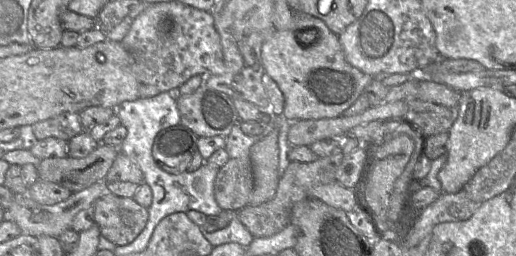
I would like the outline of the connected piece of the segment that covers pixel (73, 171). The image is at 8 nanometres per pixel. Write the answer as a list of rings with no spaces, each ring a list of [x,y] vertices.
[[[99,144],[85,158],[46,158],[36,166],[39,180],[61,185],[72,193],[104,180],[119,149]]]

